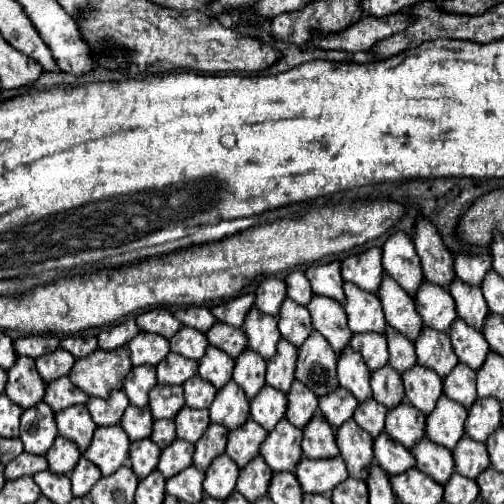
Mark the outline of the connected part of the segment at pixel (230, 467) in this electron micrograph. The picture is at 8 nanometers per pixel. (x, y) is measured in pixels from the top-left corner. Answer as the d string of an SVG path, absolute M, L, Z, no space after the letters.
M226 454L218 456L212 462L212 468L206 470L204 492L210 498L226 500L234 492L234 488L236 488L238 476L240 476L240 468L236 468L236 464Z

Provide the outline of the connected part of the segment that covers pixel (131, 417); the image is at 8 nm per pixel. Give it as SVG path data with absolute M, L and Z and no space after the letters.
M132 406L126 408L126 412L122 416L122 422L120 422L120 426L128 434L130 442L150 438L152 424L154 424L154 418L152 418L148 408L132 408Z

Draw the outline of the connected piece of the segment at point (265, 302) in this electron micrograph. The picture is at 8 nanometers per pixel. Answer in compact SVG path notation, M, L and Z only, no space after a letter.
M266 278L256 290L256 308L264 314L278 316L280 306L286 298L286 282L276 278Z

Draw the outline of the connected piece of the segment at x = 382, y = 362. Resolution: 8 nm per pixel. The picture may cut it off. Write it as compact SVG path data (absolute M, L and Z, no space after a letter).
M354 334L350 340L350 348L360 352L366 366L374 372L376 368L384 368L388 364L388 344L386 336L380 334Z

